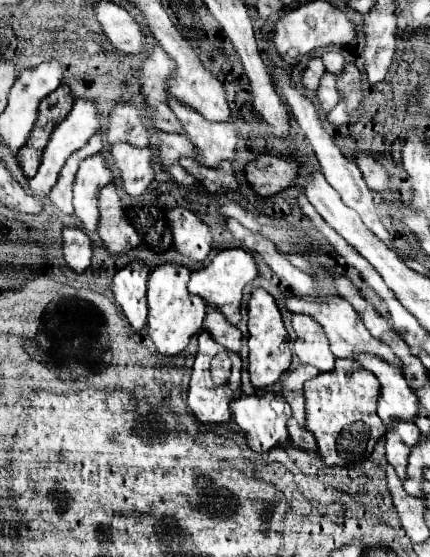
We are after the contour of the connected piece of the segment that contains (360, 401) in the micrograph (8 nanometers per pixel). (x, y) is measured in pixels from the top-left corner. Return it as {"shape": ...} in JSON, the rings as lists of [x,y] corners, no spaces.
{"shape":[[[337,359],[335,369],[309,379],[305,391],[305,429],[315,435],[319,457],[325,465],[363,463],[375,443],[385,435],[387,427],[375,415],[375,399],[379,399],[379,381],[371,371],[359,367],[353,359]]]}

